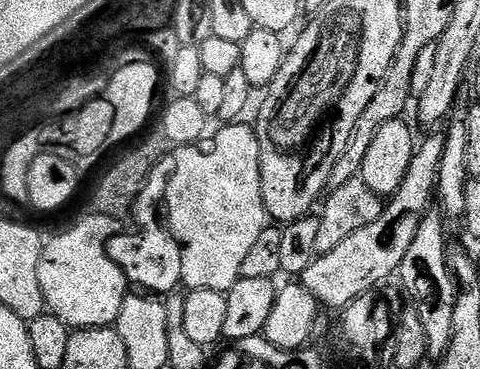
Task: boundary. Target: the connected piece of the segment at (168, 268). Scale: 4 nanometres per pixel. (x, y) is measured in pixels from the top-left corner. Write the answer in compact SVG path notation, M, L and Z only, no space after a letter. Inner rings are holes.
M167 153L155 165L155 169L149 174L148 181L144 185L144 189L140 191L139 197L136 199L136 205L133 210L133 217L136 217L139 225L137 233L129 233L125 237L124 234L118 233L109 239L105 248L107 255L111 261L115 261L119 265L121 271L124 273L126 280L133 286L139 286L140 290L149 292L153 295L169 295L172 294L177 287L179 287L182 277L182 253L181 246L176 238L161 224L154 223L157 215L159 217L159 204L161 198L164 196L164 191L167 187L167 181L170 179L172 172L176 170L176 162L171 153Z

